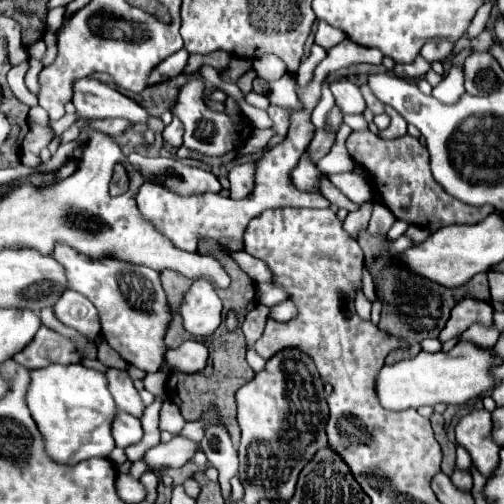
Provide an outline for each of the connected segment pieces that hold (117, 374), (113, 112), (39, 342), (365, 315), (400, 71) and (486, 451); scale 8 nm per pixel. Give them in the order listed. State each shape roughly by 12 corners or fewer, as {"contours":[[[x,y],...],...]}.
{"contours":[[[110,368],[108,388],[118,410],[140,418],[144,404],[128,372]],[[96,78],[74,80],[77,121],[124,118],[144,124],[138,102]],[[40,326],[12,360],[28,370],[78,364],[74,340]],[[362,292],[356,296],[356,312],[362,320],[370,320],[370,302]],[[422,56],[410,64],[396,64],[396,76],[416,78],[430,70],[430,64]],[[466,414],[456,440],[476,470],[490,478],[500,462],[492,414]]]}

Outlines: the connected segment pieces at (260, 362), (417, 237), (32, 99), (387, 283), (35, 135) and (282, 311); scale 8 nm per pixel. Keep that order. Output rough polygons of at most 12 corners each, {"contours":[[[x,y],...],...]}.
{"contours":[[[253,348],[247,350],[246,360],[255,373],[263,370],[266,360]],[[410,225],[405,235],[414,244],[424,242],[430,236],[428,229]],[[28,62],[8,72],[14,96],[28,106],[38,106],[38,98],[24,84]],[[358,234],[382,302],[380,328],[410,342],[436,338],[468,294],[490,300],[486,274],[446,288],[388,250],[388,238]],[[52,128],[30,130],[22,148],[40,154],[56,136]],[[291,300],[270,309],[270,317],[281,322],[297,315]]]}

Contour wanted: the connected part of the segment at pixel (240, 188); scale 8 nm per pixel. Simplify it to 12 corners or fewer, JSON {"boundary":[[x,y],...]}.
{"boundary":[[254,162],[228,174],[230,196],[246,198],[254,188]]}

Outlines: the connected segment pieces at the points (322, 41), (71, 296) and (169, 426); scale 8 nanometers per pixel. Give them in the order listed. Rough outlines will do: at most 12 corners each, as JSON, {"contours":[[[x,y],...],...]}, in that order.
{"contours":[[[318,22],[316,44],[334,48],[346,36],[326,22]],[[66,290],[54,312],[60,322],[96,340],[100,318],[94,304]],[[166,400],[160,408],[160,428],[176,436],[184,428],[178,406]]]}

